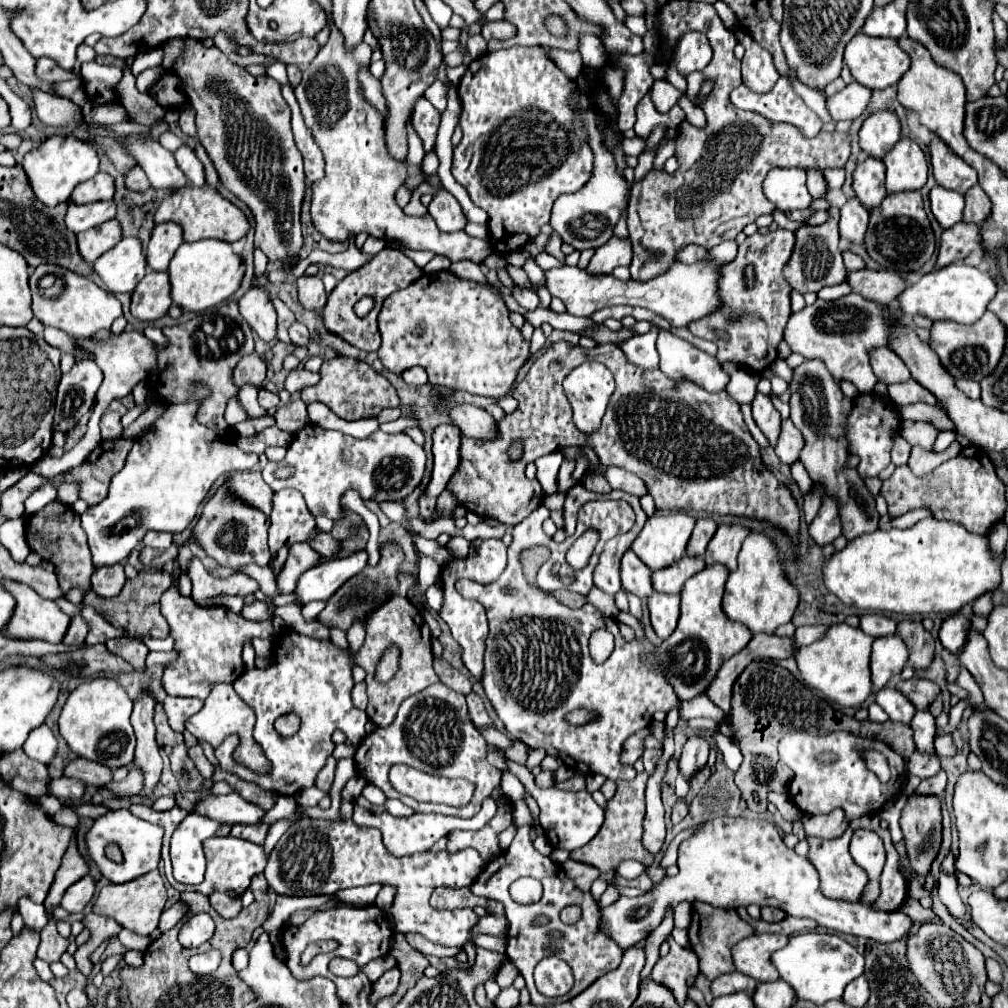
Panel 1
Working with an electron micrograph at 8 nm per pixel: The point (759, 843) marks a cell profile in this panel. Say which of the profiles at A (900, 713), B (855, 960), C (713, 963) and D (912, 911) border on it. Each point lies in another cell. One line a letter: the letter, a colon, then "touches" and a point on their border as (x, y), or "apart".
A: apart
B: touches (836, 932)
C: touches (714, 906)
D: touches (906, 915)

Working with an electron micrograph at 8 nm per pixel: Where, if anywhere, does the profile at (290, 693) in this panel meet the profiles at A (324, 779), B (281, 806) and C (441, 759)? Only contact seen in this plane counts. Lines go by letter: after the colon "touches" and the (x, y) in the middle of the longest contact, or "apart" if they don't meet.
A: touches (320, 769)
B: touches (285, 795)
C: touches (361, 740)

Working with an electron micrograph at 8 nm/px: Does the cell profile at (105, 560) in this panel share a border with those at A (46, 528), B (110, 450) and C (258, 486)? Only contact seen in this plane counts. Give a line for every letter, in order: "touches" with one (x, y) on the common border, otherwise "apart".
A: touches (87, 542)
B: touches (114, 475)
C: touches (240, 471)

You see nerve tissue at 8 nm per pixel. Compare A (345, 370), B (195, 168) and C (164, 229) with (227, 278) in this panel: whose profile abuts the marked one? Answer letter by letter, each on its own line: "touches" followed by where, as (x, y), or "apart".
A: apart
B: apart
C: touches (172, 255)

